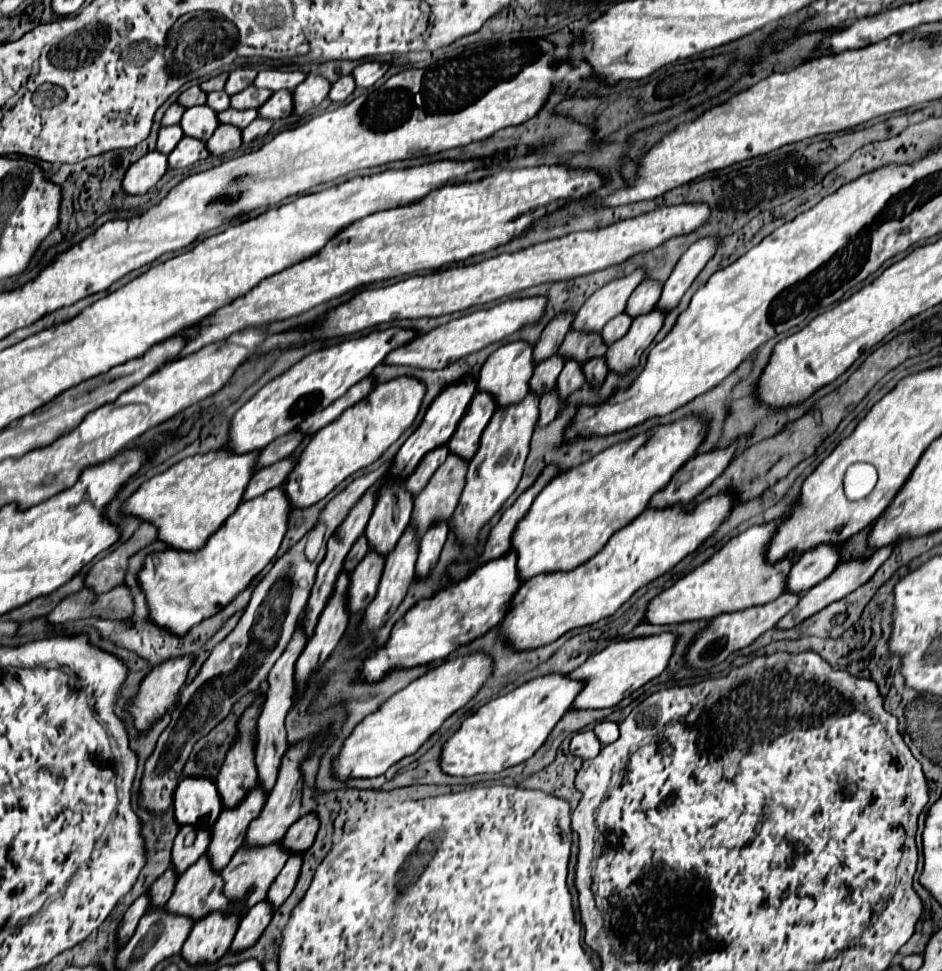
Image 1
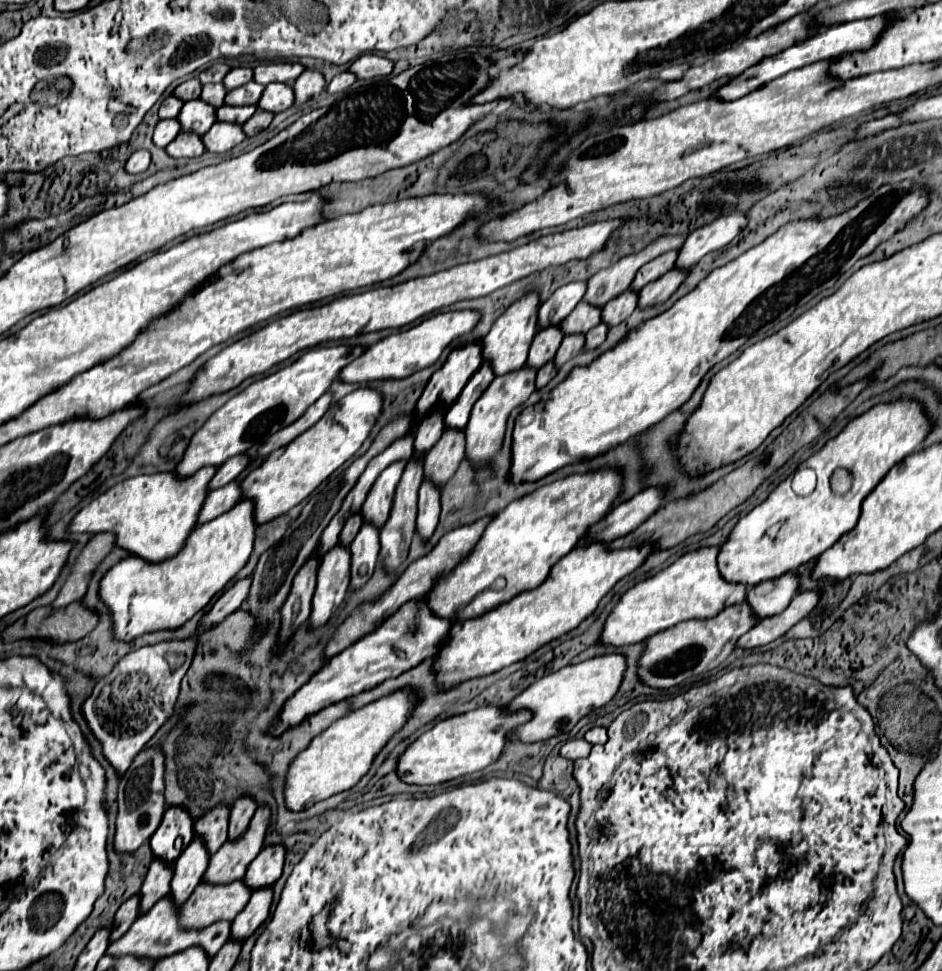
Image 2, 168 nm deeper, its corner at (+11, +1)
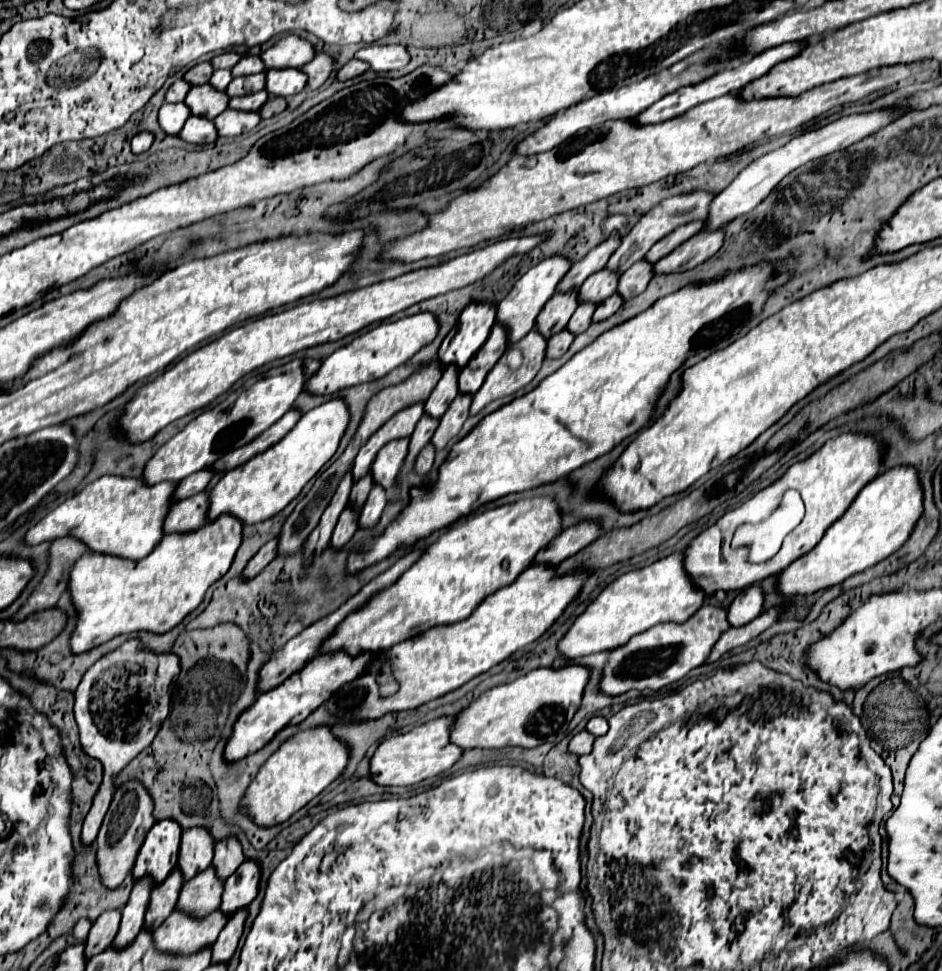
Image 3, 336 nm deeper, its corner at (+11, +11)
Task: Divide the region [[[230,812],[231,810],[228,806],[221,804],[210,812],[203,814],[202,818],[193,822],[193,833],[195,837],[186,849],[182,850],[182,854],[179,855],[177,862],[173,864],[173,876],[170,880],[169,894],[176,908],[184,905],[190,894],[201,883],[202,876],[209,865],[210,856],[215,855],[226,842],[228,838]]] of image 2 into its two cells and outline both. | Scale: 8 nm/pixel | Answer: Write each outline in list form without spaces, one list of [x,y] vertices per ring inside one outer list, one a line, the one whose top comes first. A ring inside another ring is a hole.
[[[221,804],[193,822],[194,836],[201,836],[205,841],[209,856],[215,855],[228,838],[230,812],[228,806]]]
[[[195,836],[173,864],[169,894],[176,908],[184,905],[190,894],[201,883],[202,876],[209,865],[210,856],[206,852],[204,842],[201,836]]]

